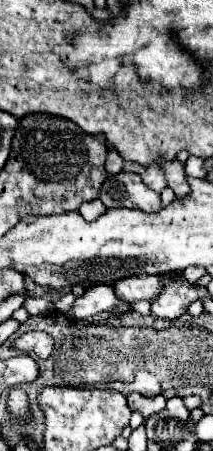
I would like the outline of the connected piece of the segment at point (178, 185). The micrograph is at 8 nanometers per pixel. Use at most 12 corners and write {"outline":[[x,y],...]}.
{"outline":[[177,160],[163,168],[169,188],[175,196],[191,194],[185,180],[185,168]]}

